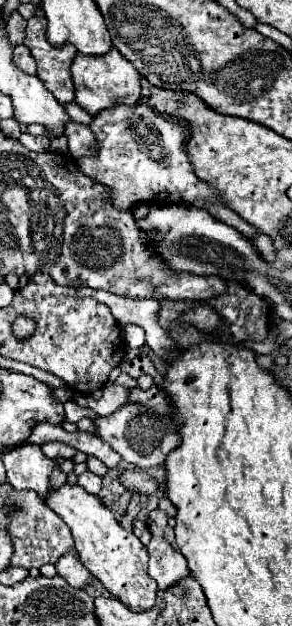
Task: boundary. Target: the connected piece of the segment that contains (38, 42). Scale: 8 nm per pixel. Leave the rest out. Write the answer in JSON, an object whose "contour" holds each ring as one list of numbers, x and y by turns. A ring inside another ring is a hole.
{"contour":[[33,16,27,22,25,46,31,50,31,56,37,62,37,76,45,82,47,90,61,104,73,102,75,88,71,82,69,66,77,50,73,44,65,44,65,48,51,48,51,44,45,42,45,26,47,20,43,20,43,16]]}

